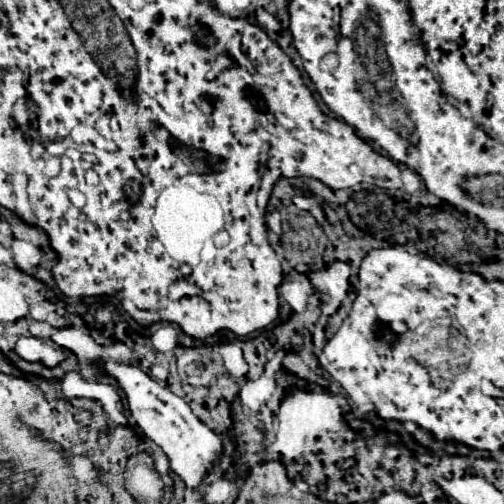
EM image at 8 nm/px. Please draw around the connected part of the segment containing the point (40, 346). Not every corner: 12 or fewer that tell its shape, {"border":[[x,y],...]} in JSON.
{"border":[[19,337],[15,353],[25,361],[55,367],[63,357],[45,343]]}

